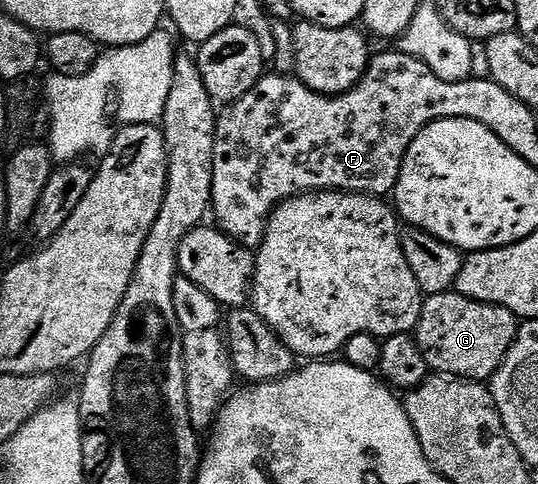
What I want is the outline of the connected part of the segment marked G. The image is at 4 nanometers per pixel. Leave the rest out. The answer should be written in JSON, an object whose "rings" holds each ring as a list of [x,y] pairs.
{"rings":[[[431,293],[422,300],[421,318],[415,330],[419,343],[419,351],[423,351],[423,359],[430,370],[437,375],[460,377],[467,381],[488,382],[499,366],[505,362],[509,348],[517,339],[519,319],[507,307],[499,307],[491,303],[479,303],[475,299],[467,299],[462,293]]]}

